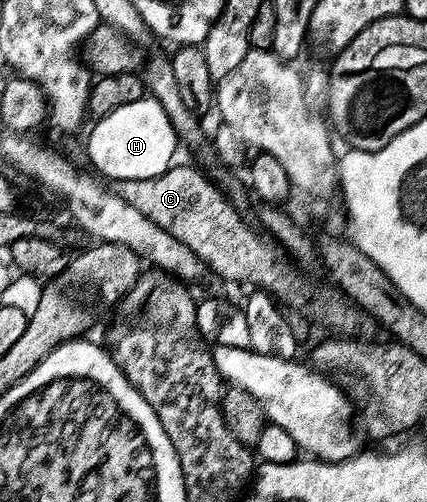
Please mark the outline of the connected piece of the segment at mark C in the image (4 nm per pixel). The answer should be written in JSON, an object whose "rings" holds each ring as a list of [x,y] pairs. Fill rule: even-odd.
{"rings":[[[180,164],[171,165],[169,170],[157,175],[156,178],[115,180],[112,189],[116,195],[137,208],[154,224],[171,230],[179,245],[189,251],[194,246],[194,240],[210,238],[210,216],[214,216],[218,204],[224,204],[228,196],[198,169]]]}

